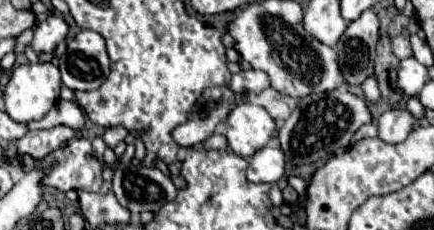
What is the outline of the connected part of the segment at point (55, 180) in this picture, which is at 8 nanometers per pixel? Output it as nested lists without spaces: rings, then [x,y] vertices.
[[[73,137],[71,141],[67,141],[63,147],[51,151],[49,155],[45,155],[43,159],[35,159],[31,155],[19,155],[19,165],[23,173],[29,173],[31,169],[45,169],[45,177],[41,179],[43,185],[55,187],[59,191],[69,191],[69,189],[81,189],[81,191],[99,191],[103,185],[103,163],[97,159],[91,141],[85,137]]]

